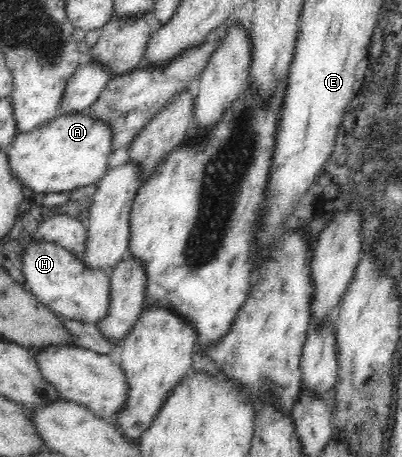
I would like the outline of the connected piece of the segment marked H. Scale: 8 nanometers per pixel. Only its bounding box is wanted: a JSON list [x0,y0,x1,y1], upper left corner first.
[19,240,113,324]

